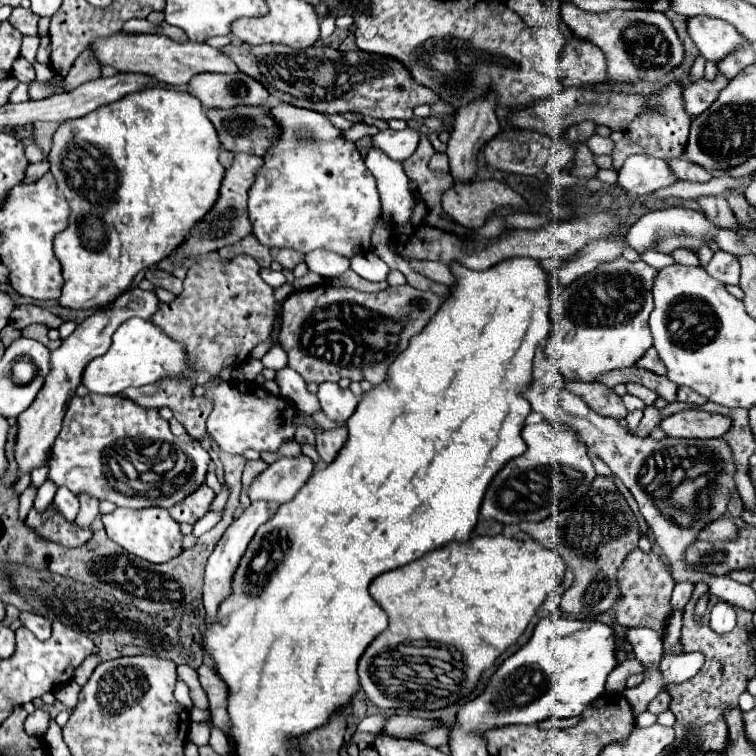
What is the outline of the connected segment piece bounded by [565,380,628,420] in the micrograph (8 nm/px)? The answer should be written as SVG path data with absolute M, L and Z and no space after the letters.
M567 380L565 388L573 394L577 394L585 404L589 404L598 414L612 417L617 420L624 419L628 411L613 389L607 388L601 382L577 382L577 380Z

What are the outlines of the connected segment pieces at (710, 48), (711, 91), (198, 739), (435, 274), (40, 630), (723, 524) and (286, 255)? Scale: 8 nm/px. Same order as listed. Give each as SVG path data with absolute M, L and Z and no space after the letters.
M691 18L687 32L697 44L701 56L715 64L727 58L745 42L733 26L717 18Z
M719 74L713 82L699 80L687 88L683 88L683 106L685 106L687 114L691 118L697 118L699 114L703 114L717 100L717 94L723 90L725 84L727 84L725 78L721 78L721 74Z
M191 724L191 728L189 728L189 740L193 742L193 744L197 744L197 746L205 746L205 744L209 744L209 724Z
M411 260L409 264L415 270L419 270L421 274L425 274L427 278L435 280L435 282L441 282L445 286L453 286L455 284L455 276L453 276L451 268L441 264L441 262L417 262L417 260Z
M21 612L19 620L23 622L25 628L29 628L39 640L47 640L51 638L51 620L39 616L39 614L33 614L33 612Z
M727 516L717 518L715 522L711 522L709 526L705 526L699 534L697 540L705 540L705 542L717 542L717 540L729 540L737 536L737 526L733 520L729 520Z
M271 248L271 254L287 270L293 270L303 260L303 254L291 248Z

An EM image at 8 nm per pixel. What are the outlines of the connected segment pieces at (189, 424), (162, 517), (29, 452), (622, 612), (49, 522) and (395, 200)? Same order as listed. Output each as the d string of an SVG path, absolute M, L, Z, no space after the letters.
M163 378L161 382L155 382L153 386L143 386L141 390L137 388L123 390L121 396L133 400L135 404L143 408L167 406L169 410L173 410L173 416L185 426L191 438L199 440L205 436L205 422L207 422L207 416L213 404L205 396L195 398L191 394L189 382L185 380Z
M117 508L111 514L105 514L103 518L103 526L109 534L109 538L113 542L117 542L119 546L123 546L129 554L153 562L153 564L163 564L169 562L171 558L181 554L181 540L183 534L179 530L179 524L173 522L173 518L169 518L167 510L161 508L143 508L143 510L133 510L133 508Z
M133 288L133 290L125 292L121 298L117 298L117 302L113 306L97 310L93 316L89 316L83 324L79 324L75 328L75 332L69 338L63 340L63 344L57 350L51 352L51 358L49 358L51 370L45 378L45 384L39 390L33 404L19 416L19 434L17 434L17 444L15 444L15 458L19 464L19 476L35 470L37 466L41 466L41 462L45 462L49 446L53 446L57 434L61 432L61 422L63 422L69 398L75 396L75 390L81 384L81 376L83 376L85 366L93 358L103 356L109 350L111 336L125 320L129 320L133 316L149 320L157 312L157 306L159 306L159 300L153 290Z
M641 548L631 550L617 572L617 584L619 584L619 600L615 604L615 620L618 624L626 628L632 625L644 626L663 636L667 628L667 620L671 616L669 600L675 586L663 558L653 550L649 552L643 552Z
M31 508L25 522L27 526L35 528L43 538L49 538L69 548L81 546L93 536L91 528L81 528L75 522L69 522L55 508L47 508L45 512L37 512L35 508Z
M369 148L365 164L377 180L377 190L381 196L381 218L391 218L397 226L405 224L413 206L413 194L409 194L409 178L405 178L401 162L393 162L379 148Z

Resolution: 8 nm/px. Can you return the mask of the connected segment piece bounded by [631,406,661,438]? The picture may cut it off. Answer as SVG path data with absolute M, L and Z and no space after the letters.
M647 406L641 424L639 424L635 430L631 430L631 434L639 436L639 438L647 438L647 434L651 434L651 430L653 430L659 422L661 422L661 418L659 418L659 410L657 410L655 406Z

